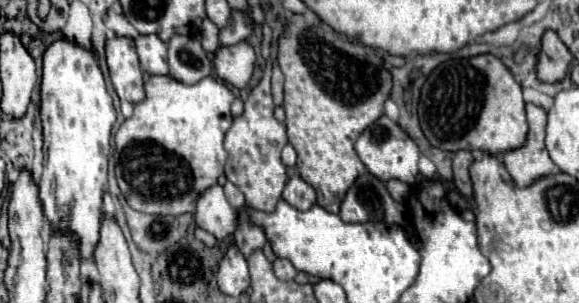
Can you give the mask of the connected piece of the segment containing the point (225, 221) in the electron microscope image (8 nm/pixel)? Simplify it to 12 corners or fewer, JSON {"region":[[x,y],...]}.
{"region":[[220,184],[200,194],[194,218],[224,240],[236,228],[236,210]]}

